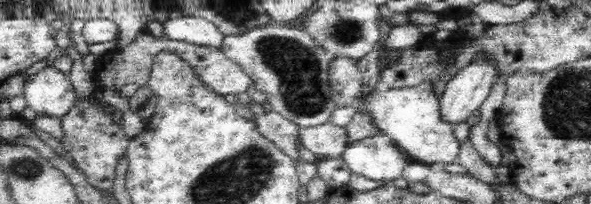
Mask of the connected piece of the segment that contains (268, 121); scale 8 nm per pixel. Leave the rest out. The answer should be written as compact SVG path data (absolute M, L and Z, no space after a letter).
M273 110L265 114L253 114L252 117L265 137L271 139L294 163L299 162L302 142L298 124Z

